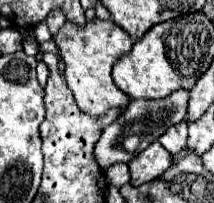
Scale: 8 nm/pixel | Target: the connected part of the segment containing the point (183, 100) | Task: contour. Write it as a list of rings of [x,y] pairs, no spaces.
[[[179,90],[163,100],[131,100],[123,118],[115,120],[109,128],[105,128],[99,144],[95,146],[95,156],[99,156],[99,166],[105,170],[115,162],[129,162],[135,154],[155,142],[171,124],[185,120],[187,116],[187,92]]]

